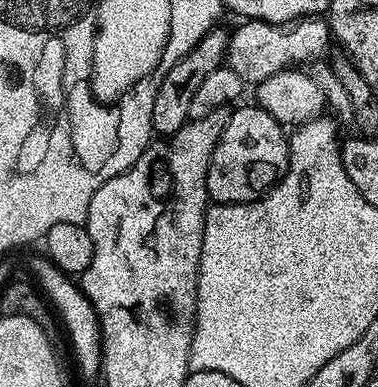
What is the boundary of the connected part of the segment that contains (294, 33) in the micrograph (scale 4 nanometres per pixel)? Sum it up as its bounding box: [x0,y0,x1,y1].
[225,17,331,85]

